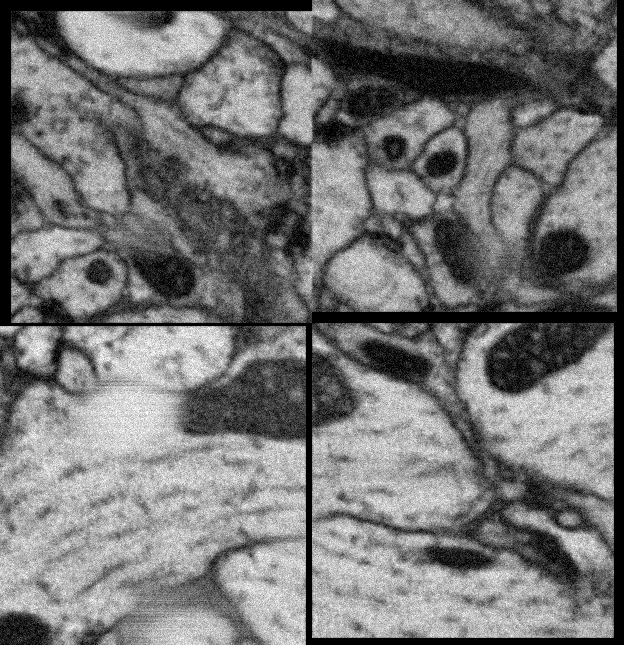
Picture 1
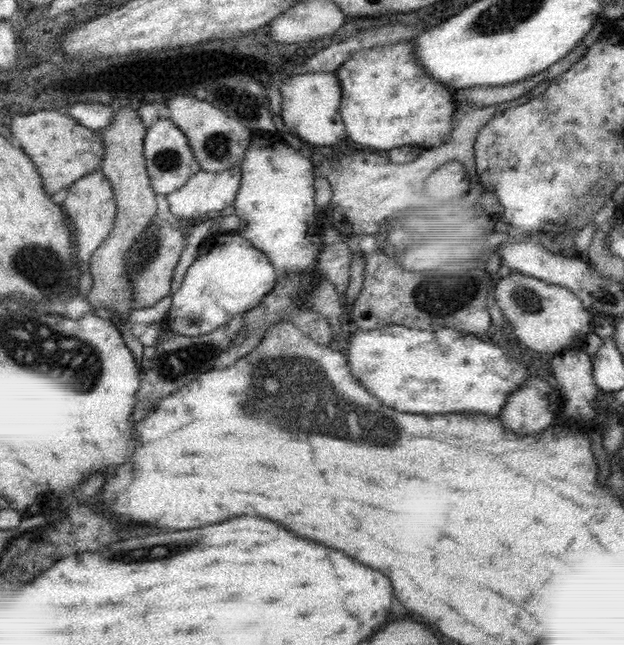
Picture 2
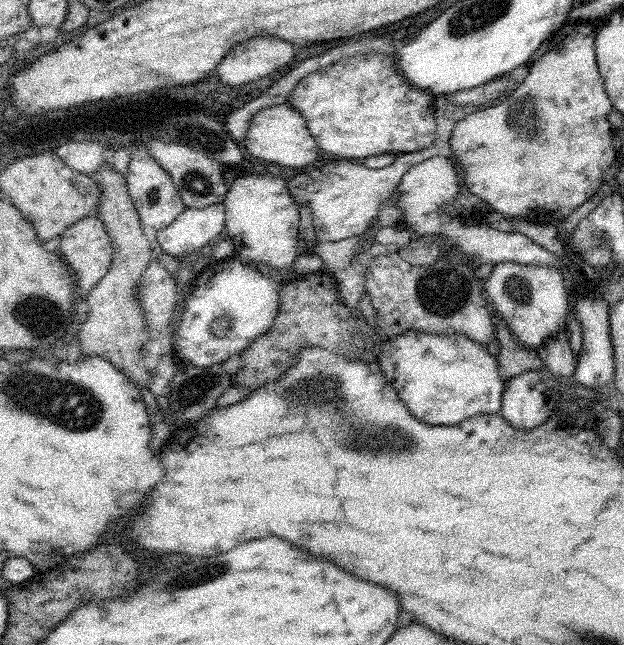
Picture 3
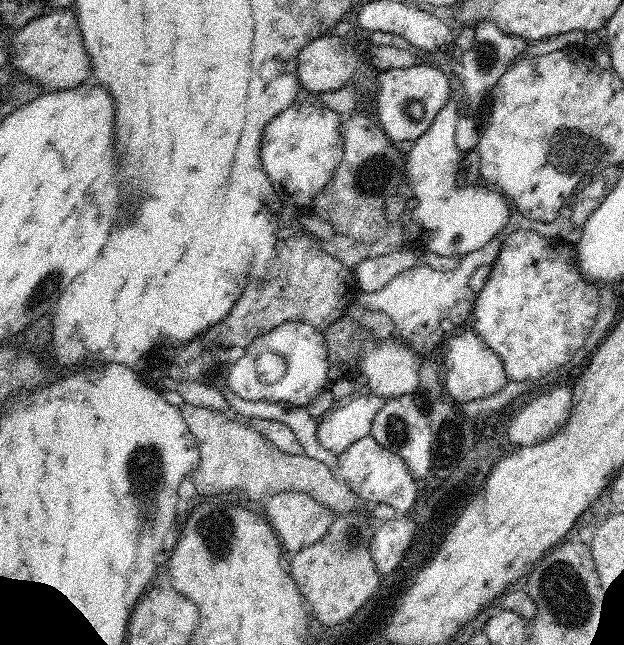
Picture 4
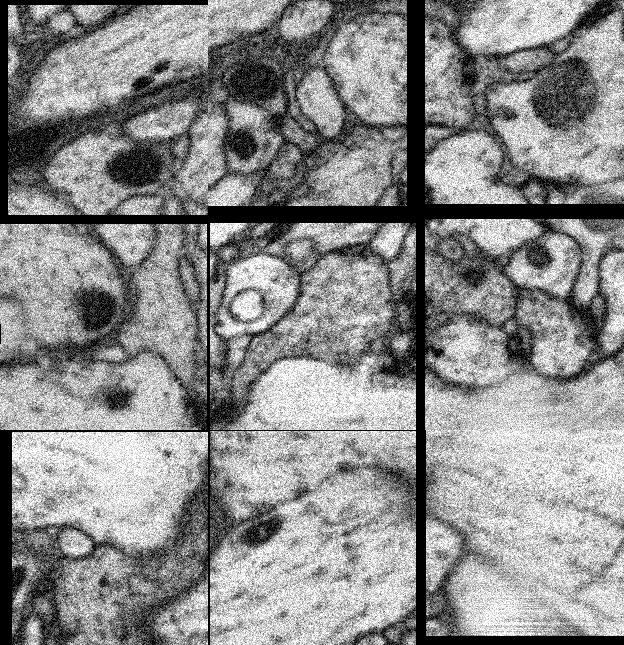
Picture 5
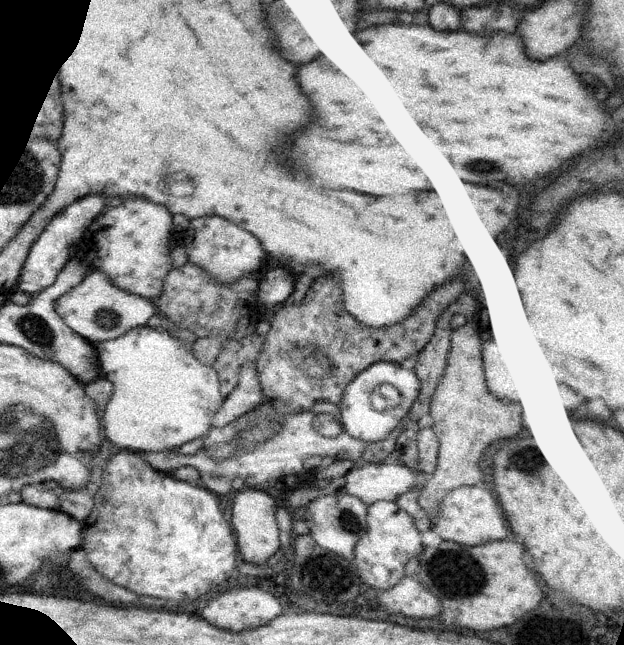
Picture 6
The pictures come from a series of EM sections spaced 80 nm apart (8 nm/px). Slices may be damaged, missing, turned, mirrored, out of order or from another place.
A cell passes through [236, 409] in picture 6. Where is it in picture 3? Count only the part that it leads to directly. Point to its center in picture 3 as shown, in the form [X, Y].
[336, 256]

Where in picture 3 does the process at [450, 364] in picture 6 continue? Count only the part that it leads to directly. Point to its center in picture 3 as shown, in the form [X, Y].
[117, 327]

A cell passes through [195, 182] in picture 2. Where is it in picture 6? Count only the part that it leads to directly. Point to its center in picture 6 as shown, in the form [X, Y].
[367, 481]

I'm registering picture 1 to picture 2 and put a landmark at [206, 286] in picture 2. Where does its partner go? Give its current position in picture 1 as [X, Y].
[394, 285]

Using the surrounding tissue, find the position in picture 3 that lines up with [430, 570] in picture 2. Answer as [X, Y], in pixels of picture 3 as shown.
[435, 578]

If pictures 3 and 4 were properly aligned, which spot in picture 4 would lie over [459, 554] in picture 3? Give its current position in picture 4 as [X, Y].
[156, 53]

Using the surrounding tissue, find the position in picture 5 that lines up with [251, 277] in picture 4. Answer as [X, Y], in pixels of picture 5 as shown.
[322, 353]

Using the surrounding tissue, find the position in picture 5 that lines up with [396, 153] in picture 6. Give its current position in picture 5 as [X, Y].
[343, 516]

